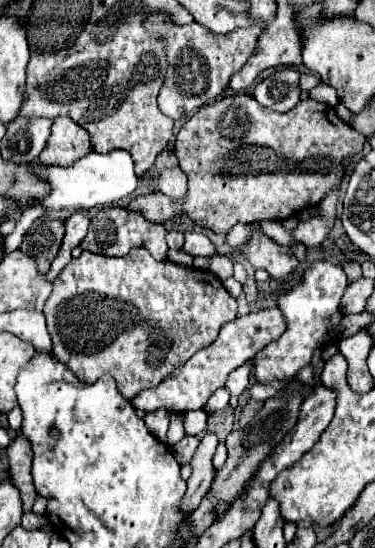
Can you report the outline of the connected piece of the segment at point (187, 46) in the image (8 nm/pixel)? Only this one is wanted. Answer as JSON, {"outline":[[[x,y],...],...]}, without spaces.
{"outline":[[[161,16],[149,18],[145,26],[159,34],[165,34],[165,52],[169,68],[165,84],[159,92],[159,110],[173,120],[187,118],[195,114],[201,106],[217,100],[221,92],[227,88],[229,78],[253,54],[257,38],[263,32],[261,26],[249,26],[237,28],[229,34],[215,34],[197,22],[191,22],[187,26],[167,24],[167,20],[163,20]]]}

